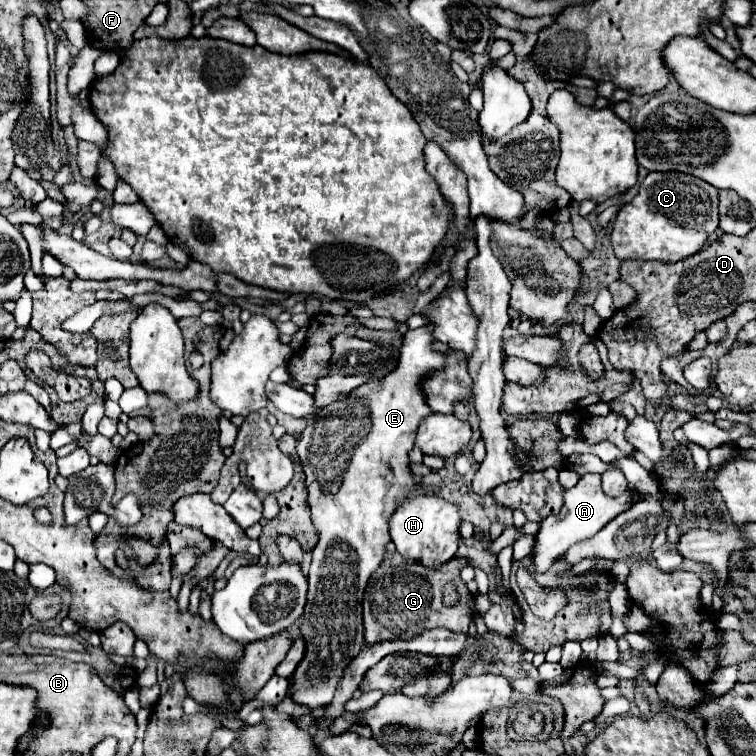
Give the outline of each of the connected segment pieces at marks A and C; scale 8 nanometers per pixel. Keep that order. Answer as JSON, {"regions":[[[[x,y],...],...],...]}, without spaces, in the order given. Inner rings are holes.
{"regions":[[[[586,474],[578,480],[578,484],[570,490],[564,492],[564,506],[560,508],[560,514],[556,516],[548,516],[546,520],[542,520],[542,526],[536,534],[536,556],[534,556],[534,564],[538,572],[546,572],[550,568],[550,564],[568,552],[570,546],[574,546],[576,542],[588,540],[592,538],[598,530],[602,530],[612,518],[616,518],[618,514],[626,512],[632,508],[632,504],[638,500],[638,494],[634,494],[634,490],[626,490],[620,496],[606,496],[602,486],[600,486],[600,474]]],[[[650,172],[638,194],[620,208],[612,226],[612,250],[618,260],[660,260],[678,262],[702,250],[708,236],[718,228],[718,190],[708,182],[680,172]]]]}

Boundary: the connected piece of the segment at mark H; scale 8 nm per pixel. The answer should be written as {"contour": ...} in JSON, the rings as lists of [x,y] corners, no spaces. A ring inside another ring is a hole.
{"contour":[[[436,494],[408,496],[398,504],[394,514],[390,516],[390,538],[404,558],[422,562],[428,568],[440,568],[442,564],[452,560],[458,550],[460,522],[462,520],[458,508],[452,502]]]}

